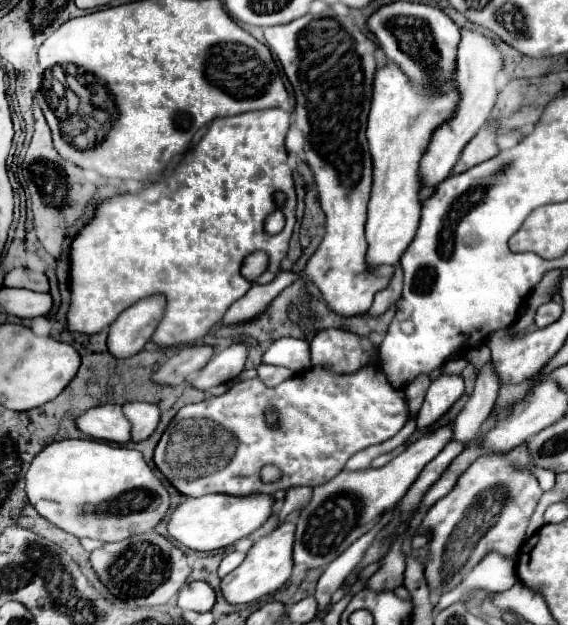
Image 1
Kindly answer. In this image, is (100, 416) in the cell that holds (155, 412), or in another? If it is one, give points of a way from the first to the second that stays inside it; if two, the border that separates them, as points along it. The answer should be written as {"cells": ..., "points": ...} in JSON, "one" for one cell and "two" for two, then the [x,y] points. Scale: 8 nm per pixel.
{"cells":"two","points":[[122,404],[123,413],[126,414],[127,419],[130,419],[132,425],[132,442]]}

